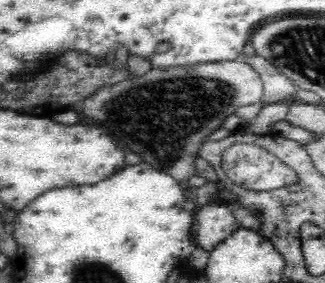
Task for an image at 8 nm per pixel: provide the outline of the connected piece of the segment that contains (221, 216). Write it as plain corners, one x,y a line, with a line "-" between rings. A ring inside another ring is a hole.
214,201
203,205
195,218
198,222
199,246
208,251
241,226
232,215
229,204
224,202

